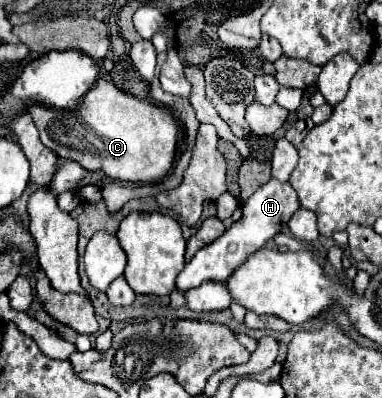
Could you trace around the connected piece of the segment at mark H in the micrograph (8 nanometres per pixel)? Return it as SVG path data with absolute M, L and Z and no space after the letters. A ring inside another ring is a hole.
M269 179L263 183L245 203L243 203L243 217L235 221L225 233L215 239L213 243L205 245L201 251L195 253L195 257L185 265L185 269L177 277L177 289L187 291L193 287L199 287L207 281L225 281L251 253L261 249L269 239L273 239L279 233L287 231L287 223L293 217L293 213L299 209L297 193L293 191L291 183L281 183L277 179Z

